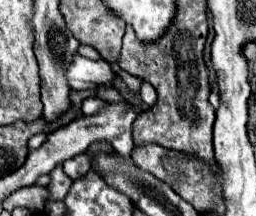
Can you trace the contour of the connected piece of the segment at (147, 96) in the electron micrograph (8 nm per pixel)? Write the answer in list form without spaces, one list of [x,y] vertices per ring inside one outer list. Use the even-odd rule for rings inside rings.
[[[144,81],[140,89],[140,97],[148,106],[153,106],[157,100],[157,92],[148,82]]]

